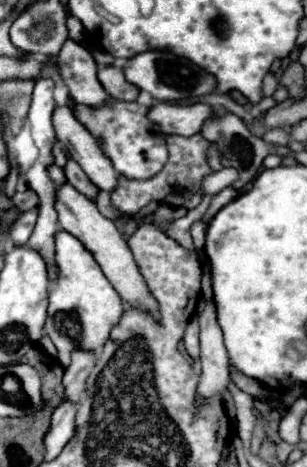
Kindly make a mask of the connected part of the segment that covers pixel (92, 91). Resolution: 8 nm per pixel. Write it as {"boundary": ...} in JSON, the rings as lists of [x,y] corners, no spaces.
{"boundary":[[[68,38],[56,62],[60,68],[60,76],[68,86],[70,98],[76,104],[100,108],[110,100],[108,92],[96,76],[96,62],[82,44]]]}

